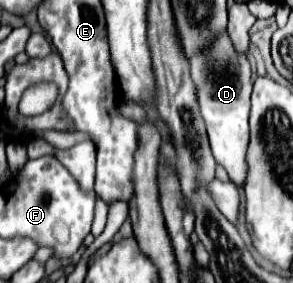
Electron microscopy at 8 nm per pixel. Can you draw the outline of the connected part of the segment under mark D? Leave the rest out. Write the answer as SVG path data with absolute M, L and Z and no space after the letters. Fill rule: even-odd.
M222 33L216 39L216 43L206 51L206 55L190 59L190 69L198 89L200 113L206 121L214 159L218 165L222 165L228 171L232 183L236 183L238 187L244 187L244 177L248 175L246 149L250 141L250 131L248 131L250 93L252 93L250 63L244 55L238 55L234 51L228 33Z

